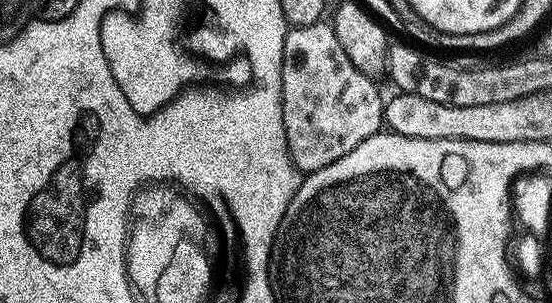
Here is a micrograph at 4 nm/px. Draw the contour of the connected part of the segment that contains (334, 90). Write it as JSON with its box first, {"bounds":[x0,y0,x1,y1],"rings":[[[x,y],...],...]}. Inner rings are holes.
{"bounds":[281,21,384,173],"rings":[[[317,21],[313,25],[291,27],[285,37],[283,50],[283,68],[281,69],[281,101],[283,102],[283,119],[287,153],[291,163],[302,173],[320,171],[325,165],[333,165],[333,161],[341,161],[345,153],[353,153],[361,141],[380,134],[384,126],[384,96],[379,96],[375,88],[376,80],[370,75],[361,73],[349,57],[345,57],[345,49],[341,49],[341,41],[337,41],[337,33],[330,22]]]}

